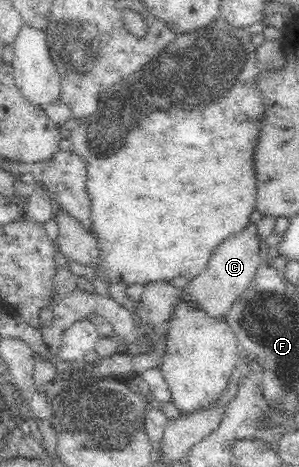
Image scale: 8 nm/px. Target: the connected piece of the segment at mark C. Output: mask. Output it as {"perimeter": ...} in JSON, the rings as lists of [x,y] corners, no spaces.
{"perimeter":[[[257,224],[248,225],[241,233],[226,238],[215,249],[204,271],[188,280],[184,287],[185,297],[201,303],[201,307],[210,315],[225,315],[230,311],[230,305],[246,291],[246,288],[256,277],[258,268],[264,264],[260,254],[260,241],[262,235],[258,233]]]}

